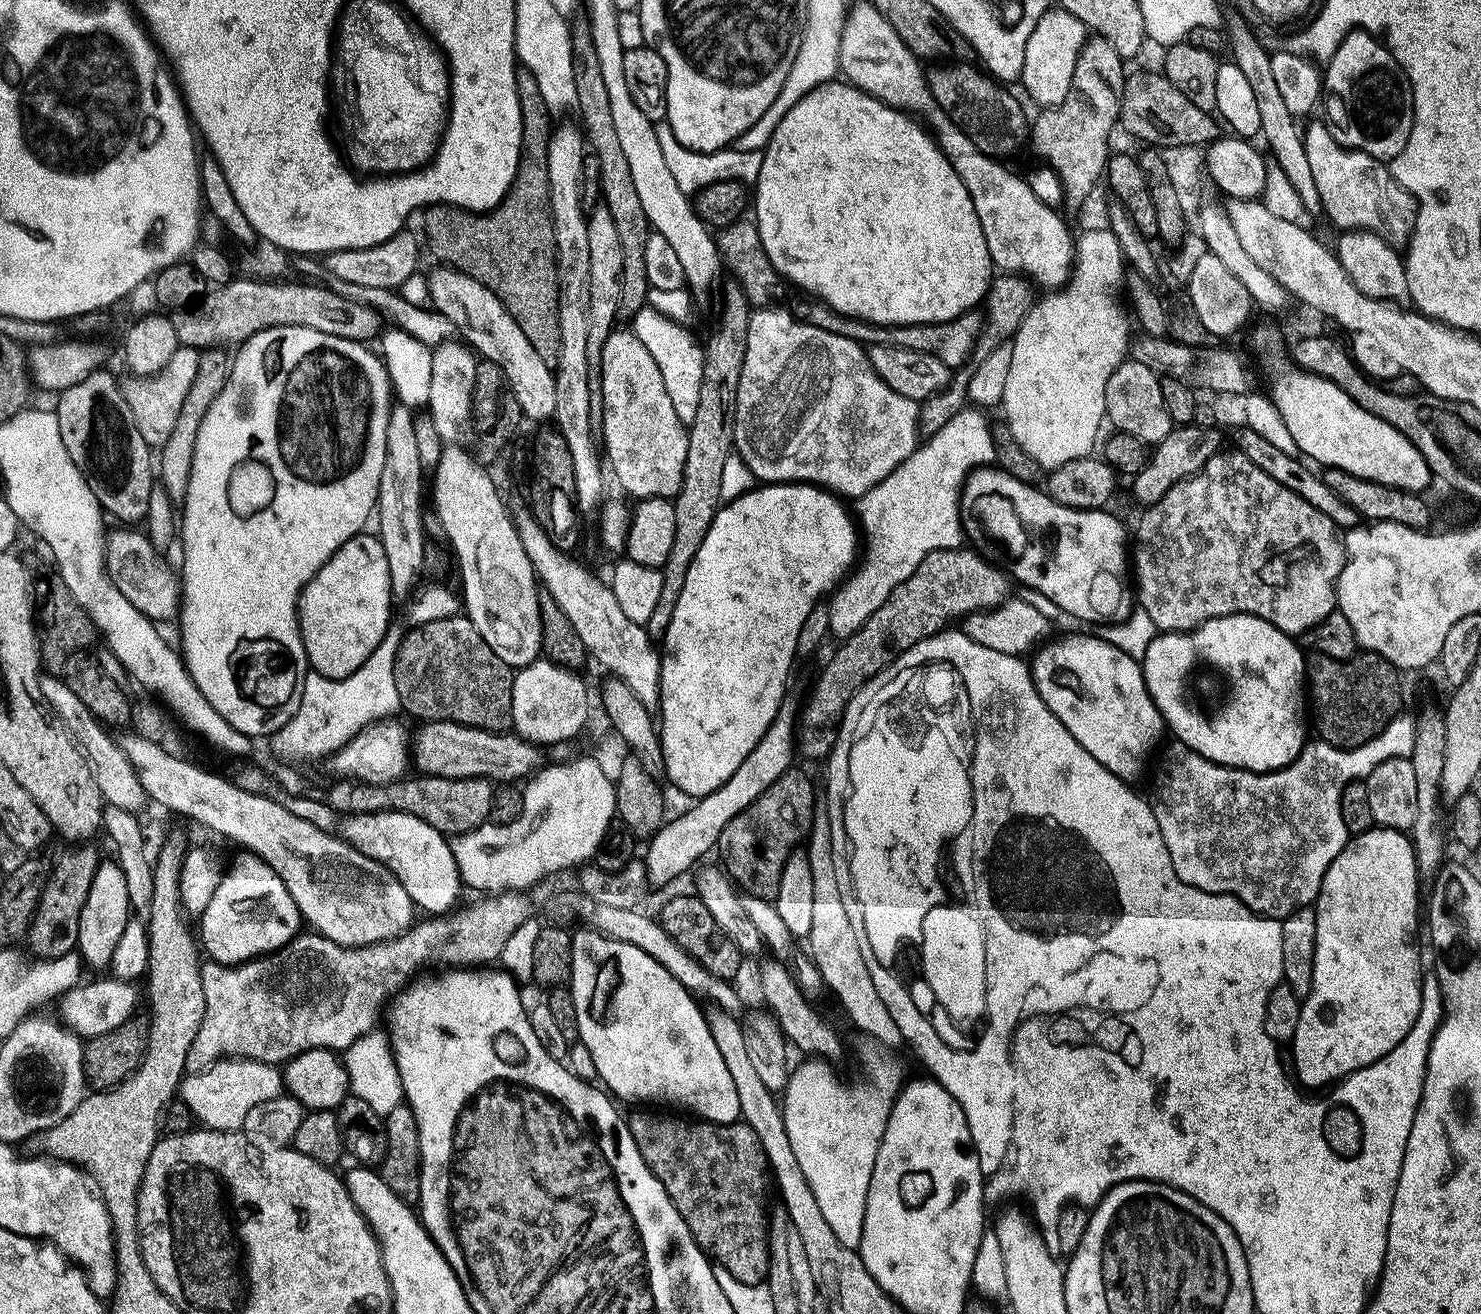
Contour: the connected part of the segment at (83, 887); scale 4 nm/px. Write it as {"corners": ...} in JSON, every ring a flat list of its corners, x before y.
{"corners":[[76,846,59,861,55,861,52,876,48,879,42,902,36,911,32,929,28,931,30,944,40,951,39,959,47,962,63,956,71,956,80,947,82,910,86,910,86,898,90,898,90,886,98,874,102,857,92,846]]}

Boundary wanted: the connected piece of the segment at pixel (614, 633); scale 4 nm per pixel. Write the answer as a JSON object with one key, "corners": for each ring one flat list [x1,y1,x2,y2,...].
{"corners":[[532,516,515,517,522,546,526,549,527,557,530,558,545,593,558,603,559,609,570,619,574,630,577,630,589,655,595,661,597,659,610,672,609,675,635,690,655,689,663,659,659,649,653,646,653,637,643,625,630,621,623,613,611,587,605,583,600,584,584,567,572,560,574,558,561,551,553,543,543,523,538,518,537,520]]}

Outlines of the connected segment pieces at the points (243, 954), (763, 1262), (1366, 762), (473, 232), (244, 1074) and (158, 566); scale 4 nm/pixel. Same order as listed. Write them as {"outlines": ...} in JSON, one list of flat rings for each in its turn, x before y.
{"outlines":[[[242,854,226,872,202,917,202,948,218,964,235,966,258,960,291,944,301,935,302,917,282,878,259,857]],[[636,1112,628,1120,628,1129,642,1154,642,1158,646,1162,646,1166,654,1174,654,1178,658,1178,658,1182,662,1182,666,1194,670,1194,670,1202,674,1202,678,1214,682,1214,690,1234,696,1239,696,1244,702,1249,704,1255,712,1261,716,1268,730,1270,730,1274,734,1274,734,1278,738,1278,738,1282,742,1282,746,1286,764,1284,768,1279,768,1271,771,1264,771,1250,768,1244,770,1212,769,1209,764,1209,764,1191,768,1188,768,1178,770,1182,770,1167,766,1154,762,1150,762,1142,758,1138,758,1134,754,1134,752,1127,743,1122,709,1124,699,1118,684,1119,688,1120,679,1120,676,1116,655,1116,652,1112]],[[1401,714,1375,740,1370,740,1368,743,1361,744,1351,750,1336,748,1332,744,1323,742,1315,742,1316,744,1312,744,1312,742,1305,743,1299,758,1290,767,1277,772,1244,772,1240,768,1227,768,1202,758,1202,754,1198,754,1190,746,1172,742,1168,749,1166,749,1167,747,1163,749,1163,752,1165,751,1164,757,1161,758,1160,769,1156,772,1156,789,1153,790,1152,796,1150,795,1150,800,1152,813,1156,815,1156,821,1162,830,1162,838,1170,850,1170,858,1174,862,1174,870,1178,874,1178,878,1183,884,1191,888,1197,888,1203,892,1218,894,1219,896,1232,896,1234,899,1243,902,1250,911,1281,922,1298,909,1315,905,1316,899,1319,898,1322,890,1322,882,1326,878,1330,866,1334,866,1334,858,1338,858,1338,854,1342,854,1342,850,1348,845,1350,839,1346,830,1346,822,1342,822,1342,794,1346,790,1346,786,1367,781,1368,775,1374,770,1378,770,1378,766,1382,766,1382,762,1387,760,1411,760,1414,754,1415,741,1416,720,1413,717,1408,717,1407,714]],[[521,71,516,85,524,119,524,149,516,181,507,198,497,208,483,214,465,212,463,208,429,207,422,216,422,236,441,265,457,268,490,289,516,320,556,322,559,318,559,266,550,188,550,142,554,123,548,117,550,110,536,79]],[[228,1060,205,1072,186,1075,179,1086,178,1096,205,1129,243,1133,250,1110,262,1106,262,1102,274,1102,274,1098,285,1095,285,1092,284,1078,277,1065,257,1060]],[[120,530,124,532,109,531,104,545,104,565,108,568,108,577,112,580,112,585,122,592,126,602,134,606,143,616,148,617,153,622,160,620,175,621,180,615,180,605,182,603,182,580,176,576,163,564,156,548,148,541,147,535,140,530]]]}

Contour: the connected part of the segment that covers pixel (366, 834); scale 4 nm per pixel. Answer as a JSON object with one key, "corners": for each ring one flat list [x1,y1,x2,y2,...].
{"corners":[[401,812,350,814,343,820,340,834,345,842,364,856,388,867,406,888,417,909,441,916,449,915,459,905,464,883,449,839,440,831,414,815]]}

